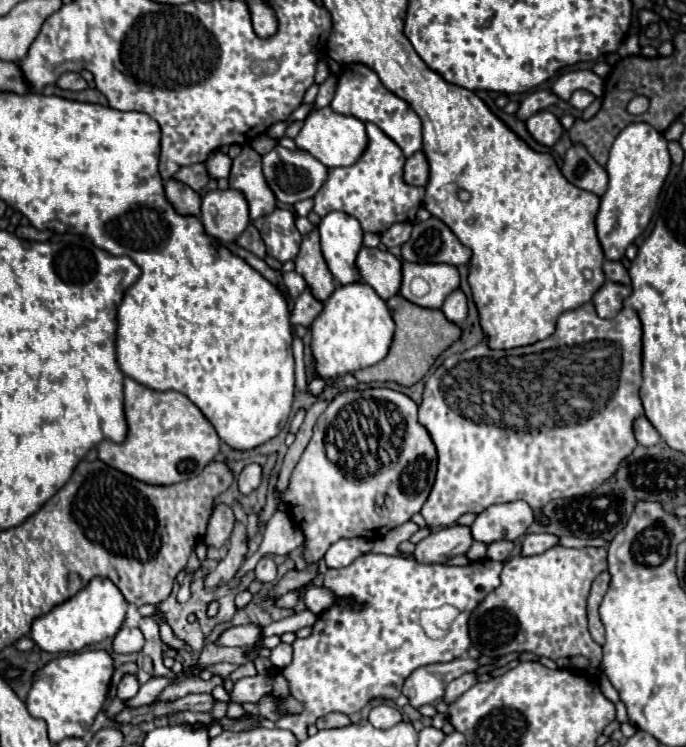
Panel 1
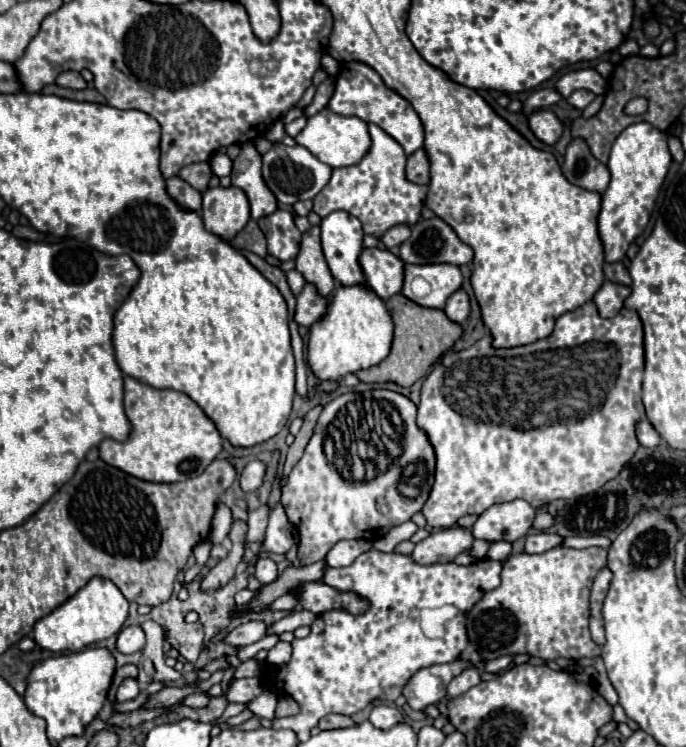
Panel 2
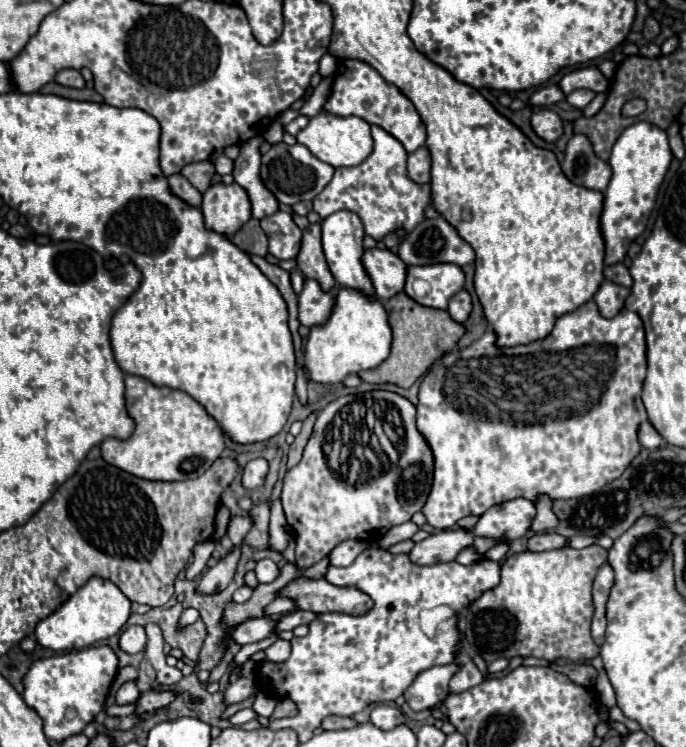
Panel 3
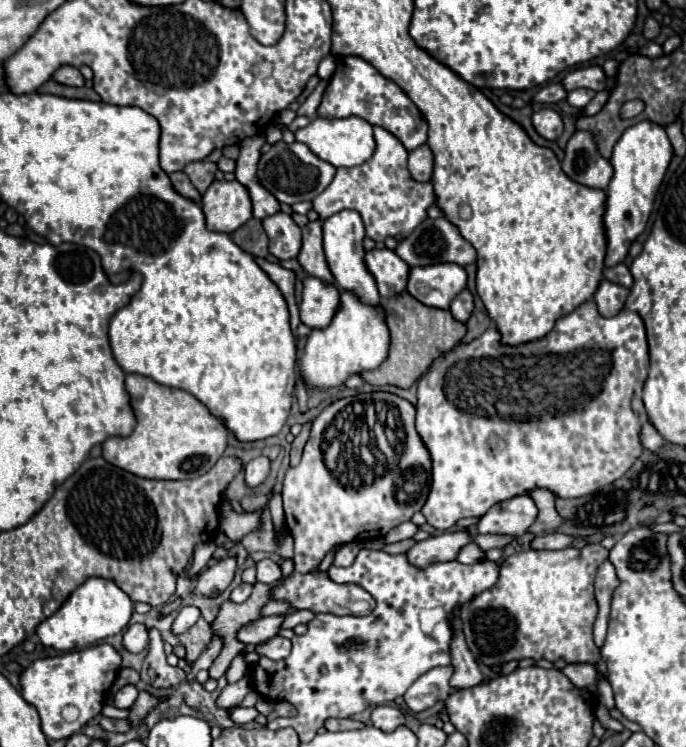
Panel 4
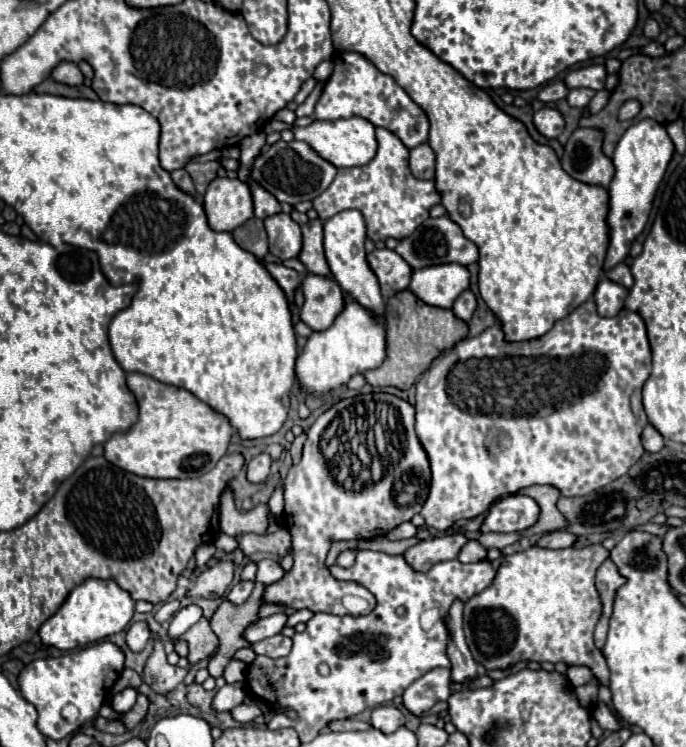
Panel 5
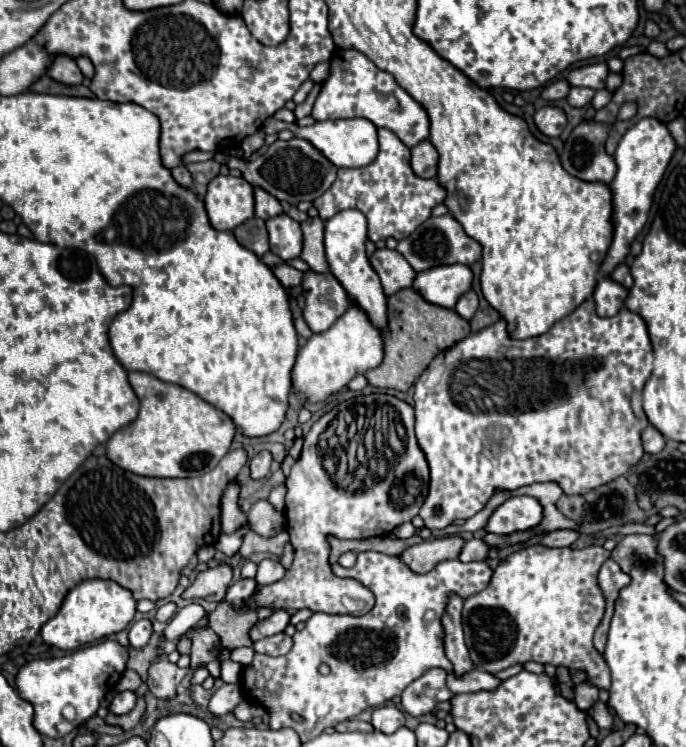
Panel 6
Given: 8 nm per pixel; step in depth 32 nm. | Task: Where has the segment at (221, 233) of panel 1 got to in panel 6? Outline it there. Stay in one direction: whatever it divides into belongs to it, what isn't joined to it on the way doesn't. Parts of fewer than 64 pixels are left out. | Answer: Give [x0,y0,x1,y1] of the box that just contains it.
[204,176,254,230]

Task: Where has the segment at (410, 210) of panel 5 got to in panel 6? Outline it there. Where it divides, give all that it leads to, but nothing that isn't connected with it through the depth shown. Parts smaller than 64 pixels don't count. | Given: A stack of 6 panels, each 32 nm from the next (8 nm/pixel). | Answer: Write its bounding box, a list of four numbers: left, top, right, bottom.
[314,128,444,242]

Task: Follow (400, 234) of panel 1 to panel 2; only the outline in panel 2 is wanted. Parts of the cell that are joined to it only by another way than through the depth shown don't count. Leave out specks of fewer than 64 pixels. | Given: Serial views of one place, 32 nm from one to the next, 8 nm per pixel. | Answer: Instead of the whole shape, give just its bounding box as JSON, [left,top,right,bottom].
[380,224,410,248]

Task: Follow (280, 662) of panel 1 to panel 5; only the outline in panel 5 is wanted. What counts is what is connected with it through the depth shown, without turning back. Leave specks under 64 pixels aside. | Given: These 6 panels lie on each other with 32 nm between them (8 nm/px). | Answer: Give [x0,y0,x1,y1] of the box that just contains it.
[252,634,292,658]

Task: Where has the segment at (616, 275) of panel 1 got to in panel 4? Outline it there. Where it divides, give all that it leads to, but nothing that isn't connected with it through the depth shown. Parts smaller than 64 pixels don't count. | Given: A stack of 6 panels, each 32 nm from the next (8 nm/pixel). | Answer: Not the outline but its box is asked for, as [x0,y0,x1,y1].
[604,264,632,288]

